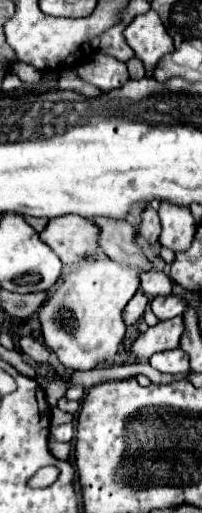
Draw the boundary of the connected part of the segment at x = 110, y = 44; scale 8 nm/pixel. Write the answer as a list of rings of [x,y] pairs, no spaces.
[[[114,25],[114,27],[106,29],[100,37],[96,37],[92,41],[92,47],[100,53],[108,53],[108,55],[116,57],[118,61],[127,63],[134,56],[134,52],[126,43],[122,31],[124,31],[124,25]]]

